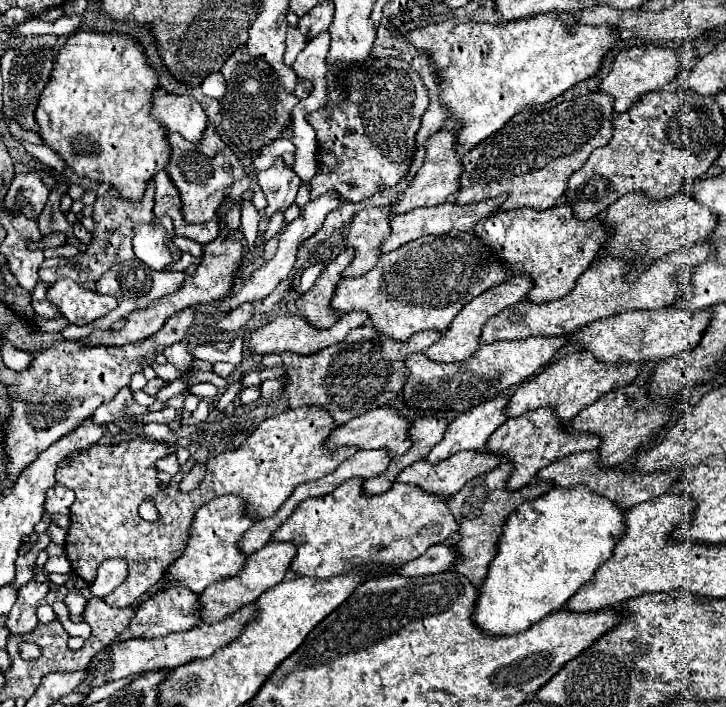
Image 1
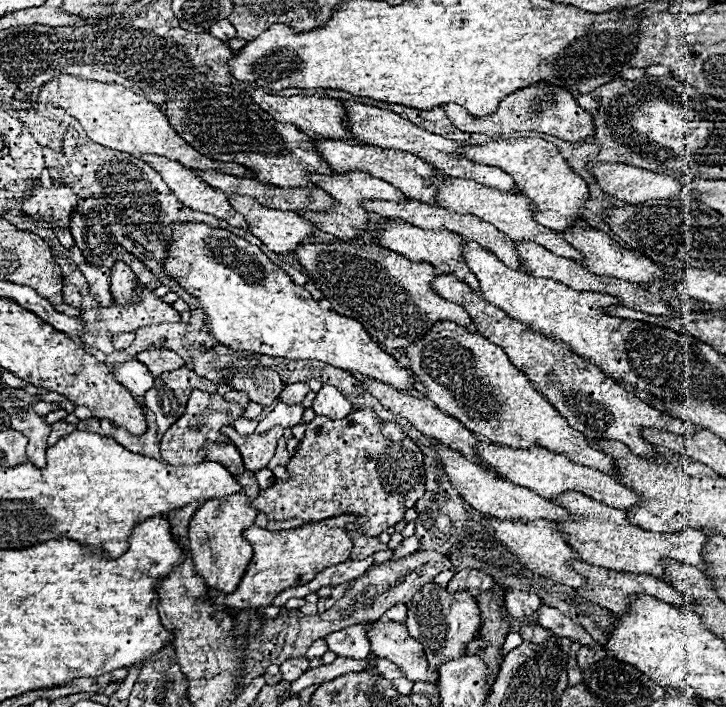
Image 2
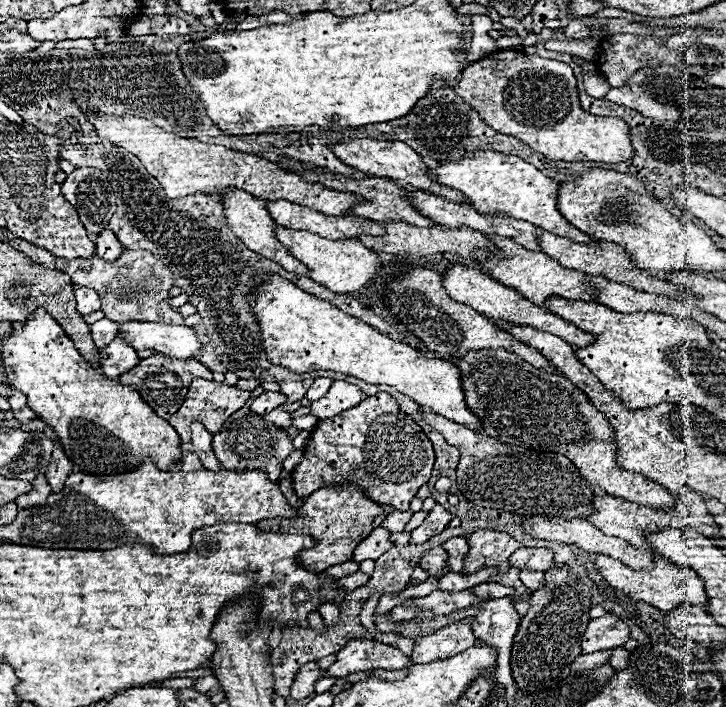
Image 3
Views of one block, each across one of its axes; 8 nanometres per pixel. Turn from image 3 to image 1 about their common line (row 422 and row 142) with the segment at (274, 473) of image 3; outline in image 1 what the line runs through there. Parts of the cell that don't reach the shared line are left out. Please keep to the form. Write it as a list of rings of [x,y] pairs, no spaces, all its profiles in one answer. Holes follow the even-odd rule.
[[[240,46],[228,58],[220,72],[226,80],[226,94],[220,100],[222,140],[228,146],[236,146],[238,154],[260,154],[266,144],[280,138],[280,134],[292,126],[292,108],[300,100],[282,86],[270,64],[252,58],[246,46]]]

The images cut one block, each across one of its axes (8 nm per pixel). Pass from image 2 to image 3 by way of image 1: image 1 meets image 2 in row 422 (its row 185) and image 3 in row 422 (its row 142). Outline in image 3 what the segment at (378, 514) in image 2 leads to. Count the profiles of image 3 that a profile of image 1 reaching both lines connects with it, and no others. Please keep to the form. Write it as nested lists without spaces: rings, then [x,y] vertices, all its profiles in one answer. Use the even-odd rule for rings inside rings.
[[[378,392],[336,418],[320,420],[310,432],[302,454],[300,464],[290,474],[300,498],[308,498],[324,486],[354,484],[360,486],[372,502],[392,506],[394,510],[408,510],[410,500],[418,488],[428,482],[434,466],[430,440],[422,428],[398,408],[388,392]]]

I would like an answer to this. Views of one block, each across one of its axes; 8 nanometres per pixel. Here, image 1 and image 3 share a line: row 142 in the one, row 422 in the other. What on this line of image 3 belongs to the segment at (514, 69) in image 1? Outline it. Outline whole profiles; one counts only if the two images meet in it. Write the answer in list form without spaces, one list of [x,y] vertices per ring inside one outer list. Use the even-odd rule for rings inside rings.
[[[266,276],[256,286],[252,312],[256,314],[260,338],[272,364],[284,366],[296,374],[334,370],[356,376],[368,384],[394,386],[398,392],[410,396],[416,404],[426,406],[430,412],[442,414],[444,418],[464,424],[470,430],[480,430],[478,418],[466,408],[460,374],[452,362],[426,358],[422,352],[390,340],[366,322],[348,316],[326,300],[306,294],[282,276]]]

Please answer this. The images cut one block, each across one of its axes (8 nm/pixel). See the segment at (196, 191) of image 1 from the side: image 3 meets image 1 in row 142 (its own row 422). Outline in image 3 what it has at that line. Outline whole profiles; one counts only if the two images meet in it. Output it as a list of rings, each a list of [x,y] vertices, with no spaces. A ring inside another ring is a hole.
[[[196,378],[192,380],[190,384],[190,390],[186,394],[186,400],[184,404],[180,406],[180,410],[168,418],[168,422],[176,428],[176,432],[180,434],[180,440],[182,444],[190,442],[190,424],[192,422],[200,422],[210,434],[218,434],[222,430],[222,424],[234,414],[238,412],[246,400],[250,398],[250,392],[246,390],[238,390],[234,386],[226,386],[226,384],[216,384],[216,382],[210,382],[210,380],[202,380],[202,378]]]

